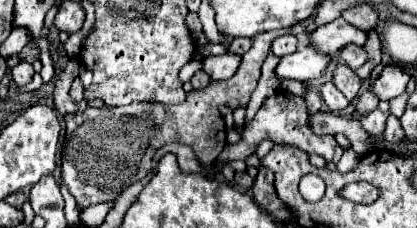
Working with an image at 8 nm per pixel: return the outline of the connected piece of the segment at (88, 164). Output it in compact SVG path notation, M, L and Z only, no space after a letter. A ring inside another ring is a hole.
M310 16L304 22L294 24L292 28L282 28L276 32L262 32L262 36L252 38L252 48L242 56L242 64L236 74L222 82L210 82L202 90L192 90L186 94L182 104L158 104L158 102L140 102L130 106L104 106L104 108L86 108L86 112L66 114L66 142L62 148L62 182L68 186L70 194L76 198L80 212L86 208L114 200L130 184L146 178L152 170L152 160L158 148L180 142L188 144L200 166L210 170L214 158L226 146L226 126L222 114L216 106L226 104L230 108L246 108L252 90L260 80L262 62L266 60L270 46L276 38L284 34L306 34L308 24L314 20Z

